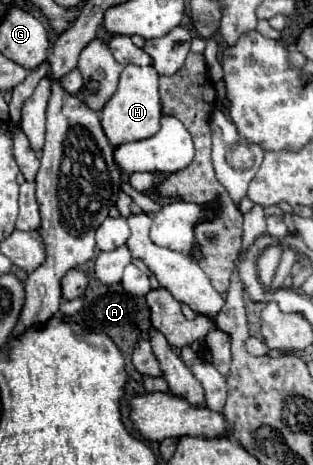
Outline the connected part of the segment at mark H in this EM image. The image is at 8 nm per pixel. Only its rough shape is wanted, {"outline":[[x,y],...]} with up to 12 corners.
{"outline":[[128,64],[100,120],[114,148],[160,130],[154,66]]}

